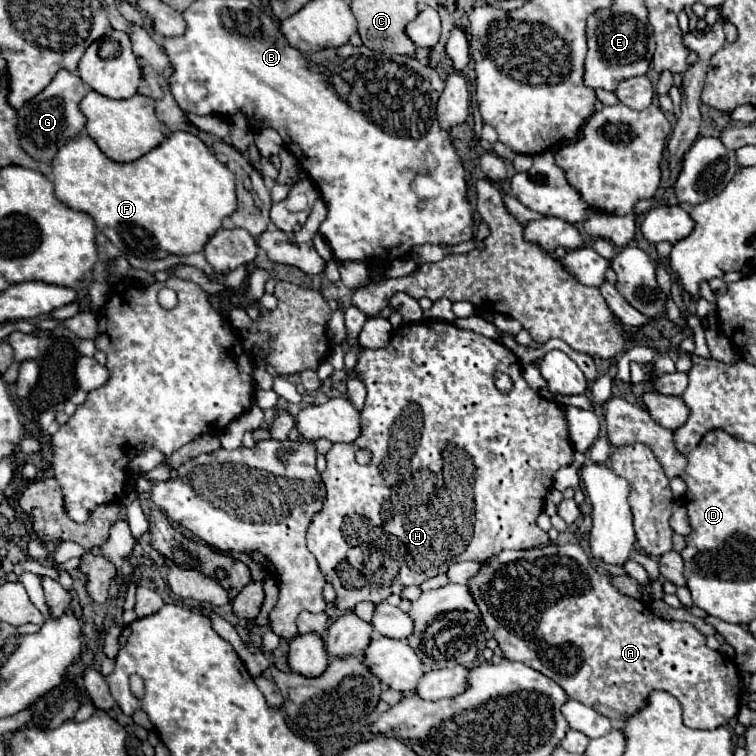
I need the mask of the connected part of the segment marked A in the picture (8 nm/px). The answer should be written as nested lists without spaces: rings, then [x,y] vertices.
[[[551,543],[551,545],[545,545],[545,547],[537,547],[537,549],[527,549],[527,551],[503,551],[503,553],[495,555],[495,557],[487,559],[487,565],[483,565],[483,569],[469,581],[469,585],[471,585],[471,593],[475,597],[475,603],[479,605],[481,613],[483,613],[483,621],[485,621],[489,633],[497,639],[497,643],[503,649],[503,653],[505,653],[507,659],[521,661],[521,663],[525,663],[525,665],[541,671],[543,675],[547,675],[549,679],[553,679],[555,683],[559,683],[563,687],[563,691],[571,699],[581,701],[585,705],[591,705],[593,709],[599,709],[599,713],[603,713],[605,717],[609,717],[613,721],[627,721],[629,717],[633,717],[639,709],[645,707],[649,693],[655,691],[655,689],[667,691],[667,693],[675,695],[681,701],[681,705],[683,705],[683,721],[685,721],[685,725],[691,725],[693,729],[715,729],[719,725],[729,723],[729,719],[733,719],[739,713],[741,673],[735,667],[735,663],[729,661],[729,659],[725,659],[725,655],[721,655],[719,651],[709,649],[705,645],[705,635],[701,635],[691,623],[661,619],[643,601],[623,595],[611,583],[611,575],[599,575],[595,571],[591,559],[581,549],[581,545],[575,545],[575,543],[553,545]]]

